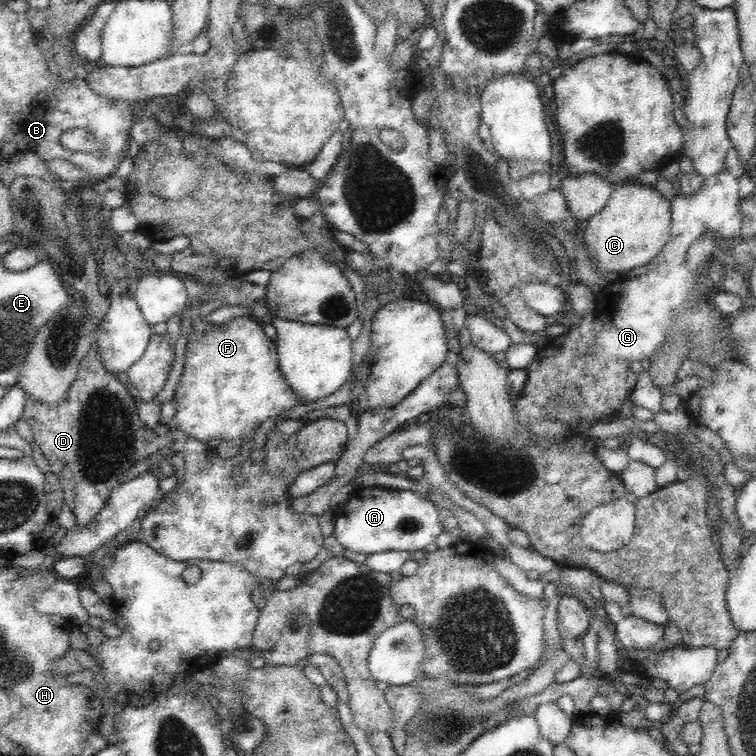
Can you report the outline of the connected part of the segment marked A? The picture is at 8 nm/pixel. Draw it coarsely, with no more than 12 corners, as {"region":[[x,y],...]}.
{"region":[[364,488],[334,509],[332,535],[366,555],[424,550],[439,506]]}

